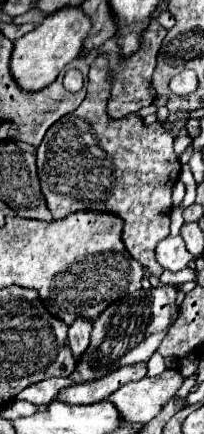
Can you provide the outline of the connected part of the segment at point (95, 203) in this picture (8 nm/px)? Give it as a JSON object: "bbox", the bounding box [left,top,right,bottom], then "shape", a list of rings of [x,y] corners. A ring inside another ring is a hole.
{"bbox":[36,57,182,277],"shape":[[[98,57],[90,67],[88,93],[82,105],[54,123],[36,149],[40,187],[54,219],[64,219],[76,211],[100,211],[120,217],[124,221],[124,247],[150,275],[160,277],[164,269],[156,261],[154,249],[170,233],[170,193],[182,165],[174,153],[172,133],[160,123],[146,127],[138,115],[118,121],[106,119],[108,95],[108,59]]]}

